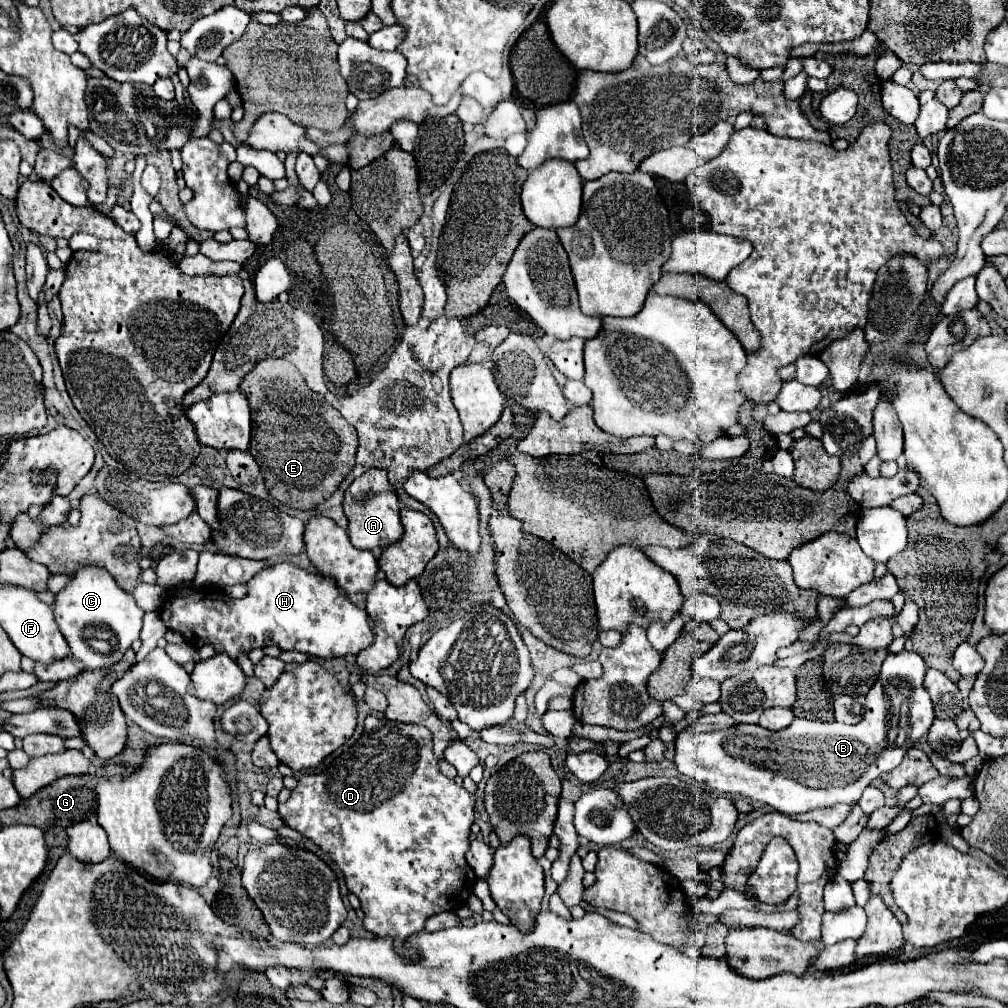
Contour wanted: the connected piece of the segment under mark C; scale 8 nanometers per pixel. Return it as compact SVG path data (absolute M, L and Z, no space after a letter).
M95 565L79 567L69 583L55 595L51 607L73 657L77 657L85 669L107 669L121 661L123 653L139 637L143 625L143 611L133 595L123 591L105 569Z

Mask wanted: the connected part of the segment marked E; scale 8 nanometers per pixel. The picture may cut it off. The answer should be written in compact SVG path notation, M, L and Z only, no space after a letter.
M267 357L259 361L253 371L245 375L241 381L241 391L247 395L251 405L251 445L249 453L261 467L265 477L265 487L273 499L293 509L313 509L317 503L329 499L345 475L355 467L355 451L357 451L357 431L343 421L341 413L337 413L329 403L321 399L319 393L307 389L301 375L293 369L293 365L285 359Z

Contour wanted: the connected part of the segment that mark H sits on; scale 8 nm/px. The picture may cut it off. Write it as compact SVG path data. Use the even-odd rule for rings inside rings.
M281 563L259 571L247 583L247 587L249 593L243 599L231 599L223 591L197 591L189 597L171 599L163 605L161 619L167 629L179 631L191 647L199 649L201 645L209 643L215 647L217 653L227 653L233 659L237 659L241 651L249 653L251 649L267 647L267 645L277 645L279 649L295 649L305 655L325 657L325 659L347 657L347 655L357 655L359 651L367 649L373 643L373 631L369 625L367 611L355 607L331 577L309 573L293 563Z

